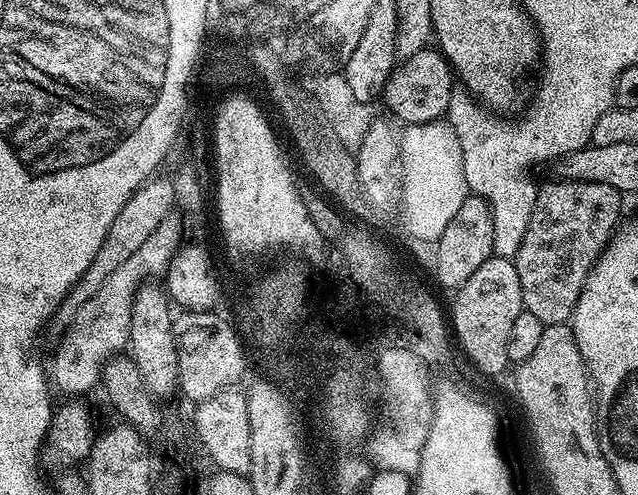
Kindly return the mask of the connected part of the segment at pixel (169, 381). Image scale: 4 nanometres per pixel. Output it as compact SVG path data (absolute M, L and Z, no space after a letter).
M147 284L135 300L130 328L128 355L134 360L136 367L140 367L140 379L144 379L144 387L150 394L159 398L166 397L173 389L175 392L179 388L174 319L166 315L166 302L170 299L161 284Z

